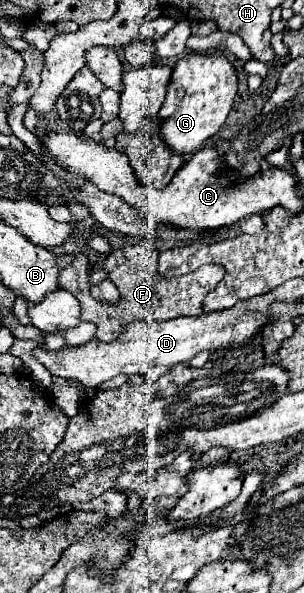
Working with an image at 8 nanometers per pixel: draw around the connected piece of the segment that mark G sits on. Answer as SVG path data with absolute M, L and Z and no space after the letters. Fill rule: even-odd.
M221 50L211 54L185 54L173 68L169 94L159 118L163 120L161 136L171 150L187 156L199 150L227 120L237 94L237 72Z

